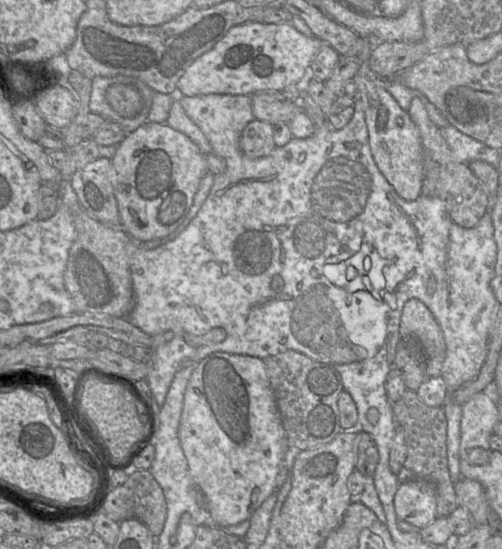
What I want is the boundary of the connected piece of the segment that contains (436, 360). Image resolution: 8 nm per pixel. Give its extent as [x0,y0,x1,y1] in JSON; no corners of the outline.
[400,299,446,378]

